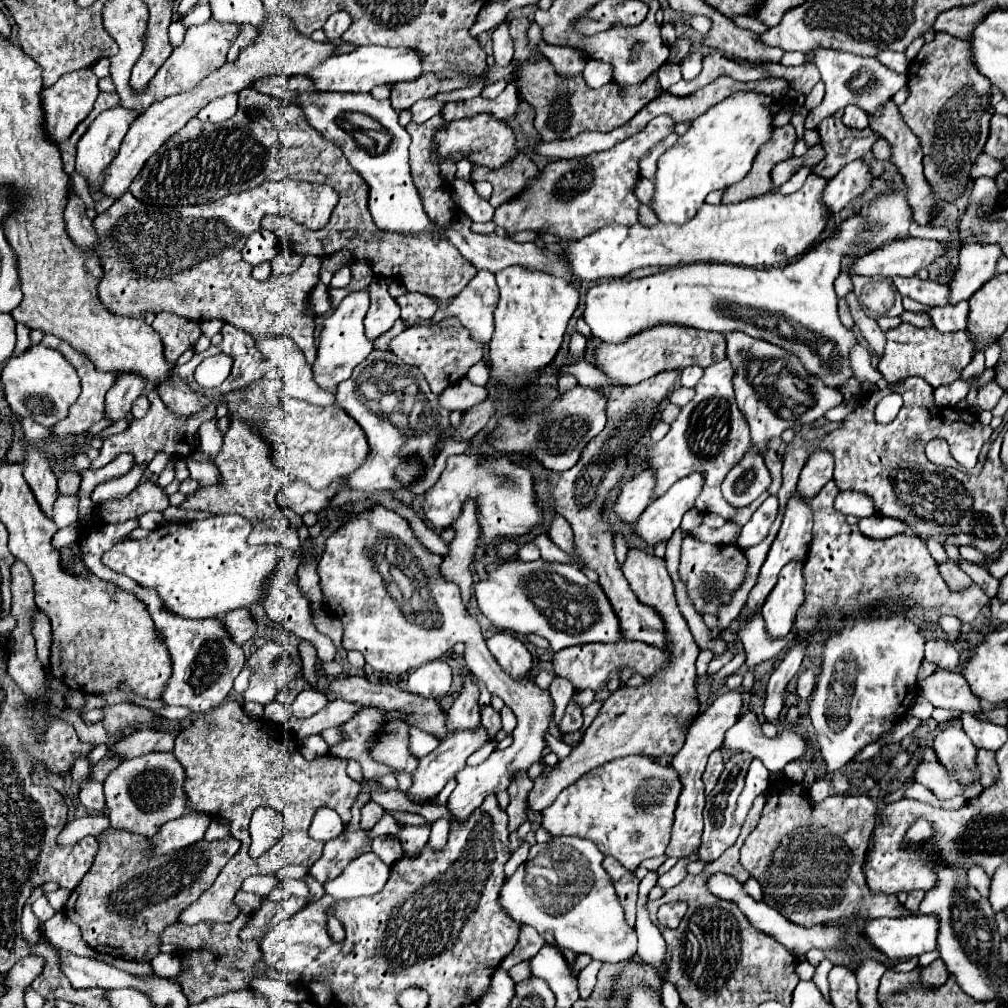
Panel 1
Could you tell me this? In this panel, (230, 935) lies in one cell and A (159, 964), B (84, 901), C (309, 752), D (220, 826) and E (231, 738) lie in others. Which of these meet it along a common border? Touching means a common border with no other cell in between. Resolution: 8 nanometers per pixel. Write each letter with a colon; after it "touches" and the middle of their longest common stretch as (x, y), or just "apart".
A: touches (180, 963)
B: touches (163, 929)
C: apart
D: apart
E: touches (208, 920)

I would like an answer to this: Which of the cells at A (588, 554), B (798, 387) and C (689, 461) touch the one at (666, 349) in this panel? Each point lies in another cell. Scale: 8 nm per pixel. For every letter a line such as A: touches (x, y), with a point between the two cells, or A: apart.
A: touches (655, 375)
B: touches (725, 346)
C: touches (714, 362)

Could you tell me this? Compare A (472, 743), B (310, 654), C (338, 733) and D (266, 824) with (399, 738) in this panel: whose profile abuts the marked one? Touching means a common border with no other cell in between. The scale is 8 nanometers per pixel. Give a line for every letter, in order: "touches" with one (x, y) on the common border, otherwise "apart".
A: touches (411, 775)
B: apart
C: apart
D: apart

